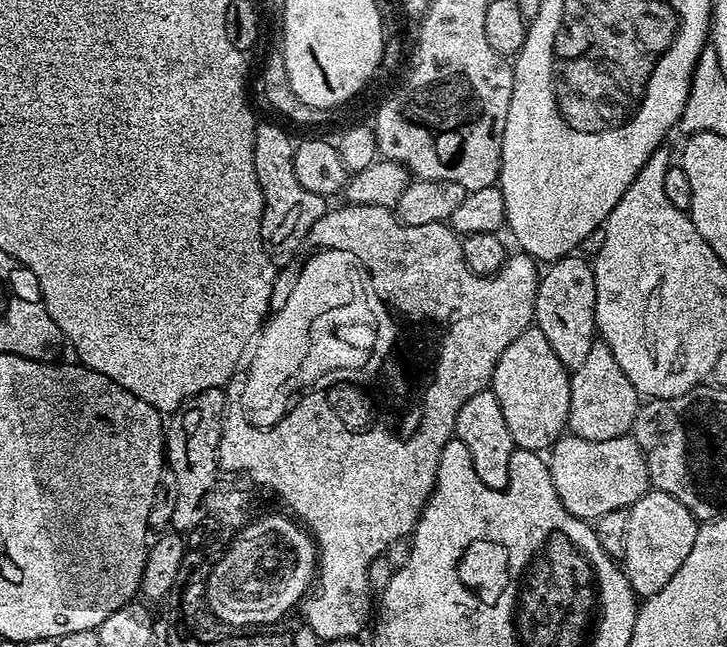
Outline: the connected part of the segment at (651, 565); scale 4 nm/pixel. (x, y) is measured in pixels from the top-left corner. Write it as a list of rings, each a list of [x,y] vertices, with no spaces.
[[[649,490],[632,504],[628,509],[622,567],[637,597],[658,594],[658,590],[678,574],[678,566],[686,562],[686,554],[694,547],[697,527],[698,521],[690,509],[665,492]]]

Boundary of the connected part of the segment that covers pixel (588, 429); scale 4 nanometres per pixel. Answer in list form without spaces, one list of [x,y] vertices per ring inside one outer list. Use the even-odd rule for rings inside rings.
[[[603,342],[593,343],[590,355],[570,376],[570,414],[567,431],[573,436],[594,442],[627,436],[632,431],[632,423],[636,421],[636,411],[640,409],[641,403],[640,393],[636,391],[630,378],[622,374],[622,366],[618,366],[614,354],[610,354],[610,346]]]

